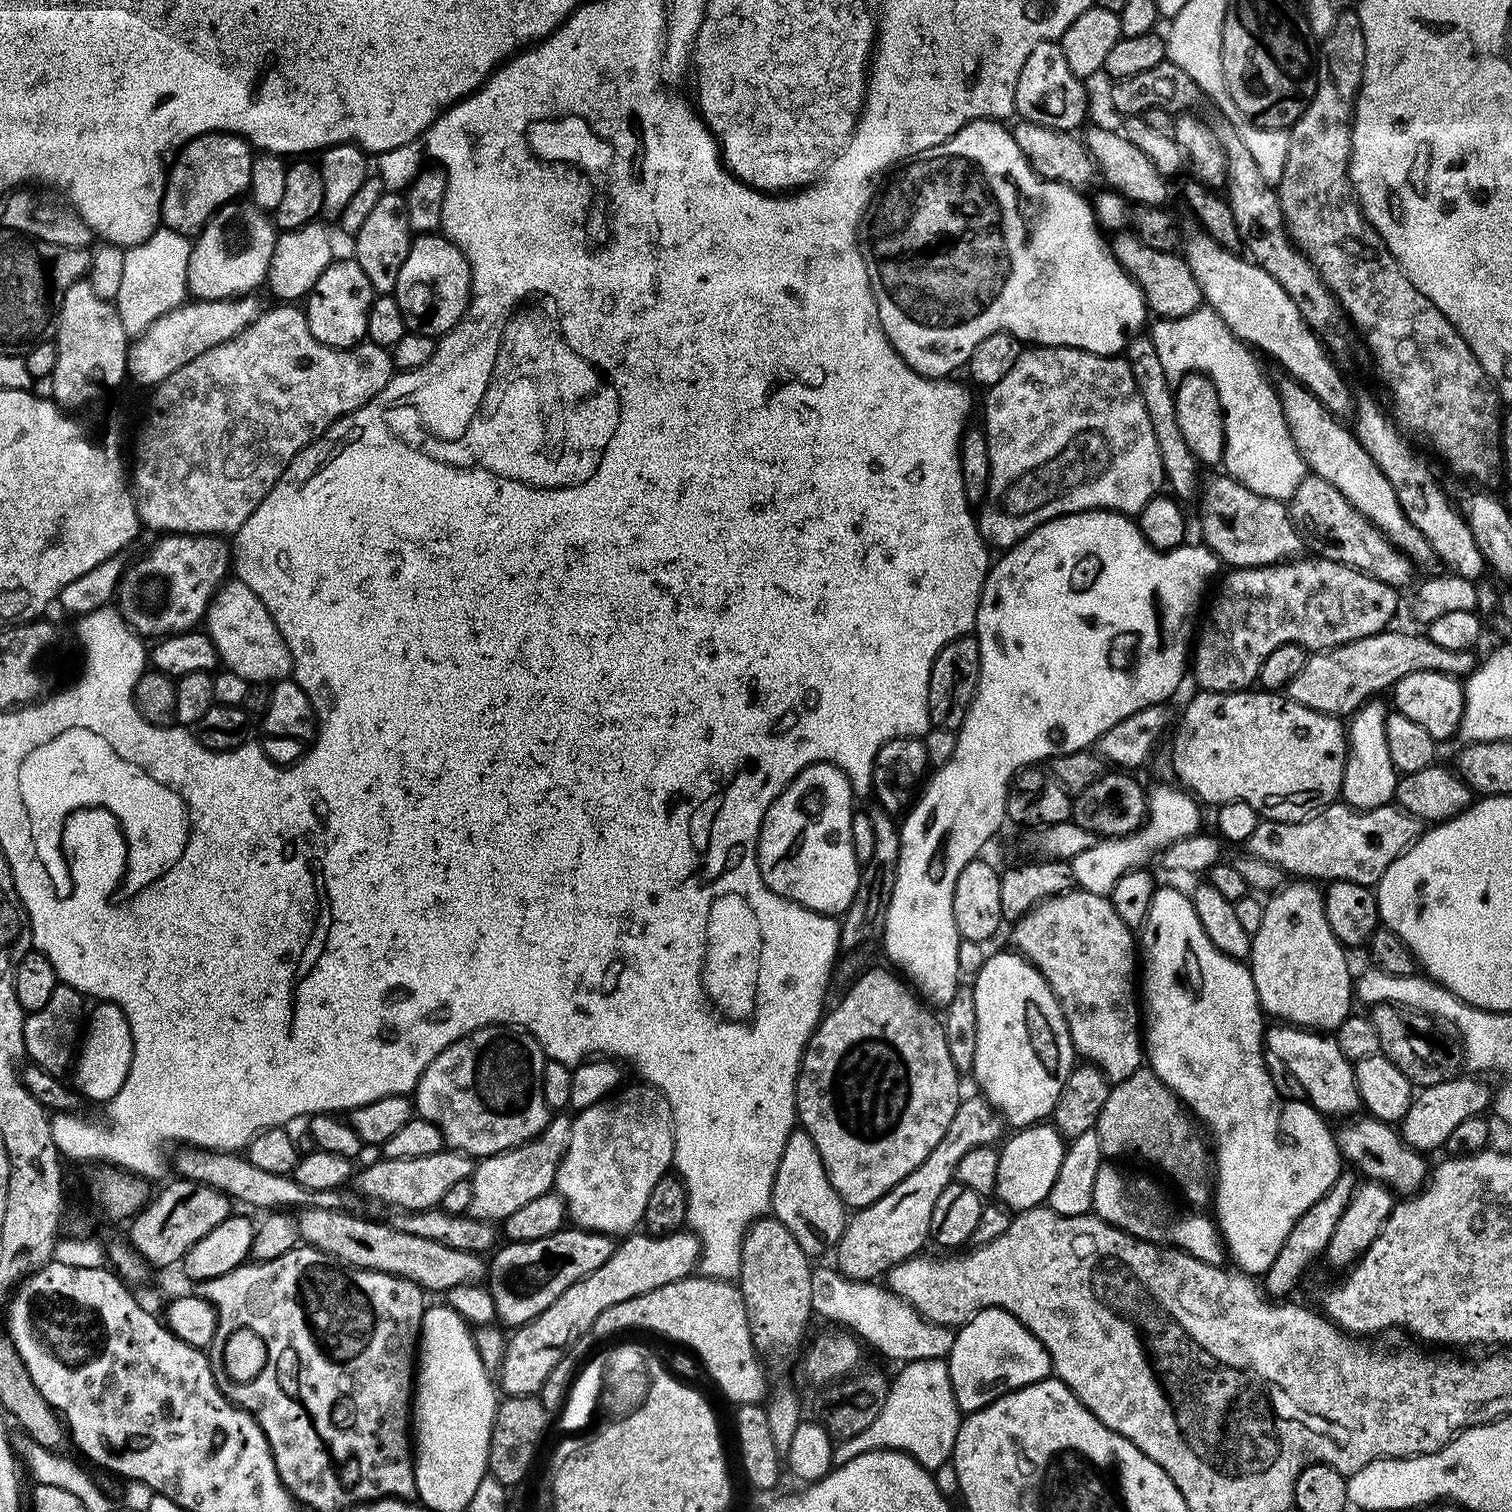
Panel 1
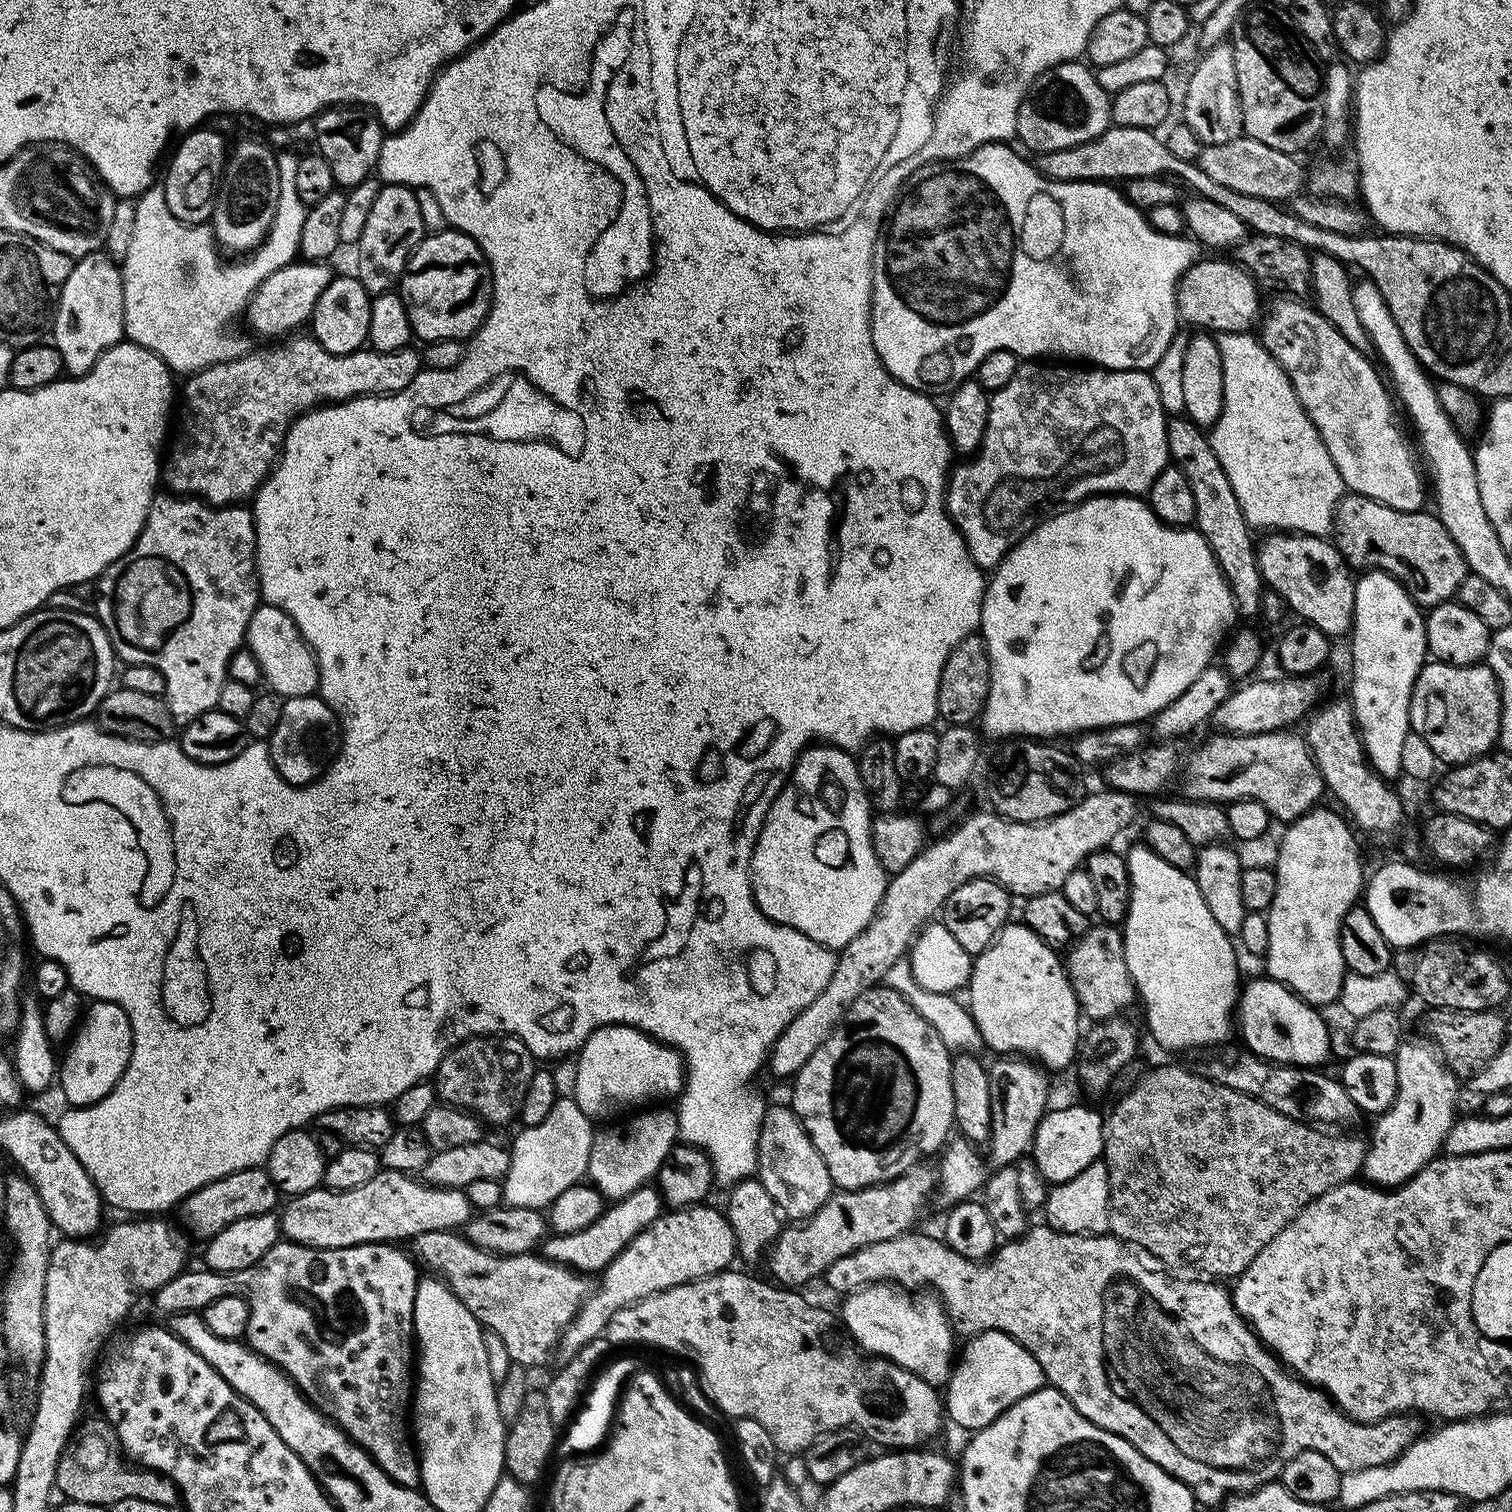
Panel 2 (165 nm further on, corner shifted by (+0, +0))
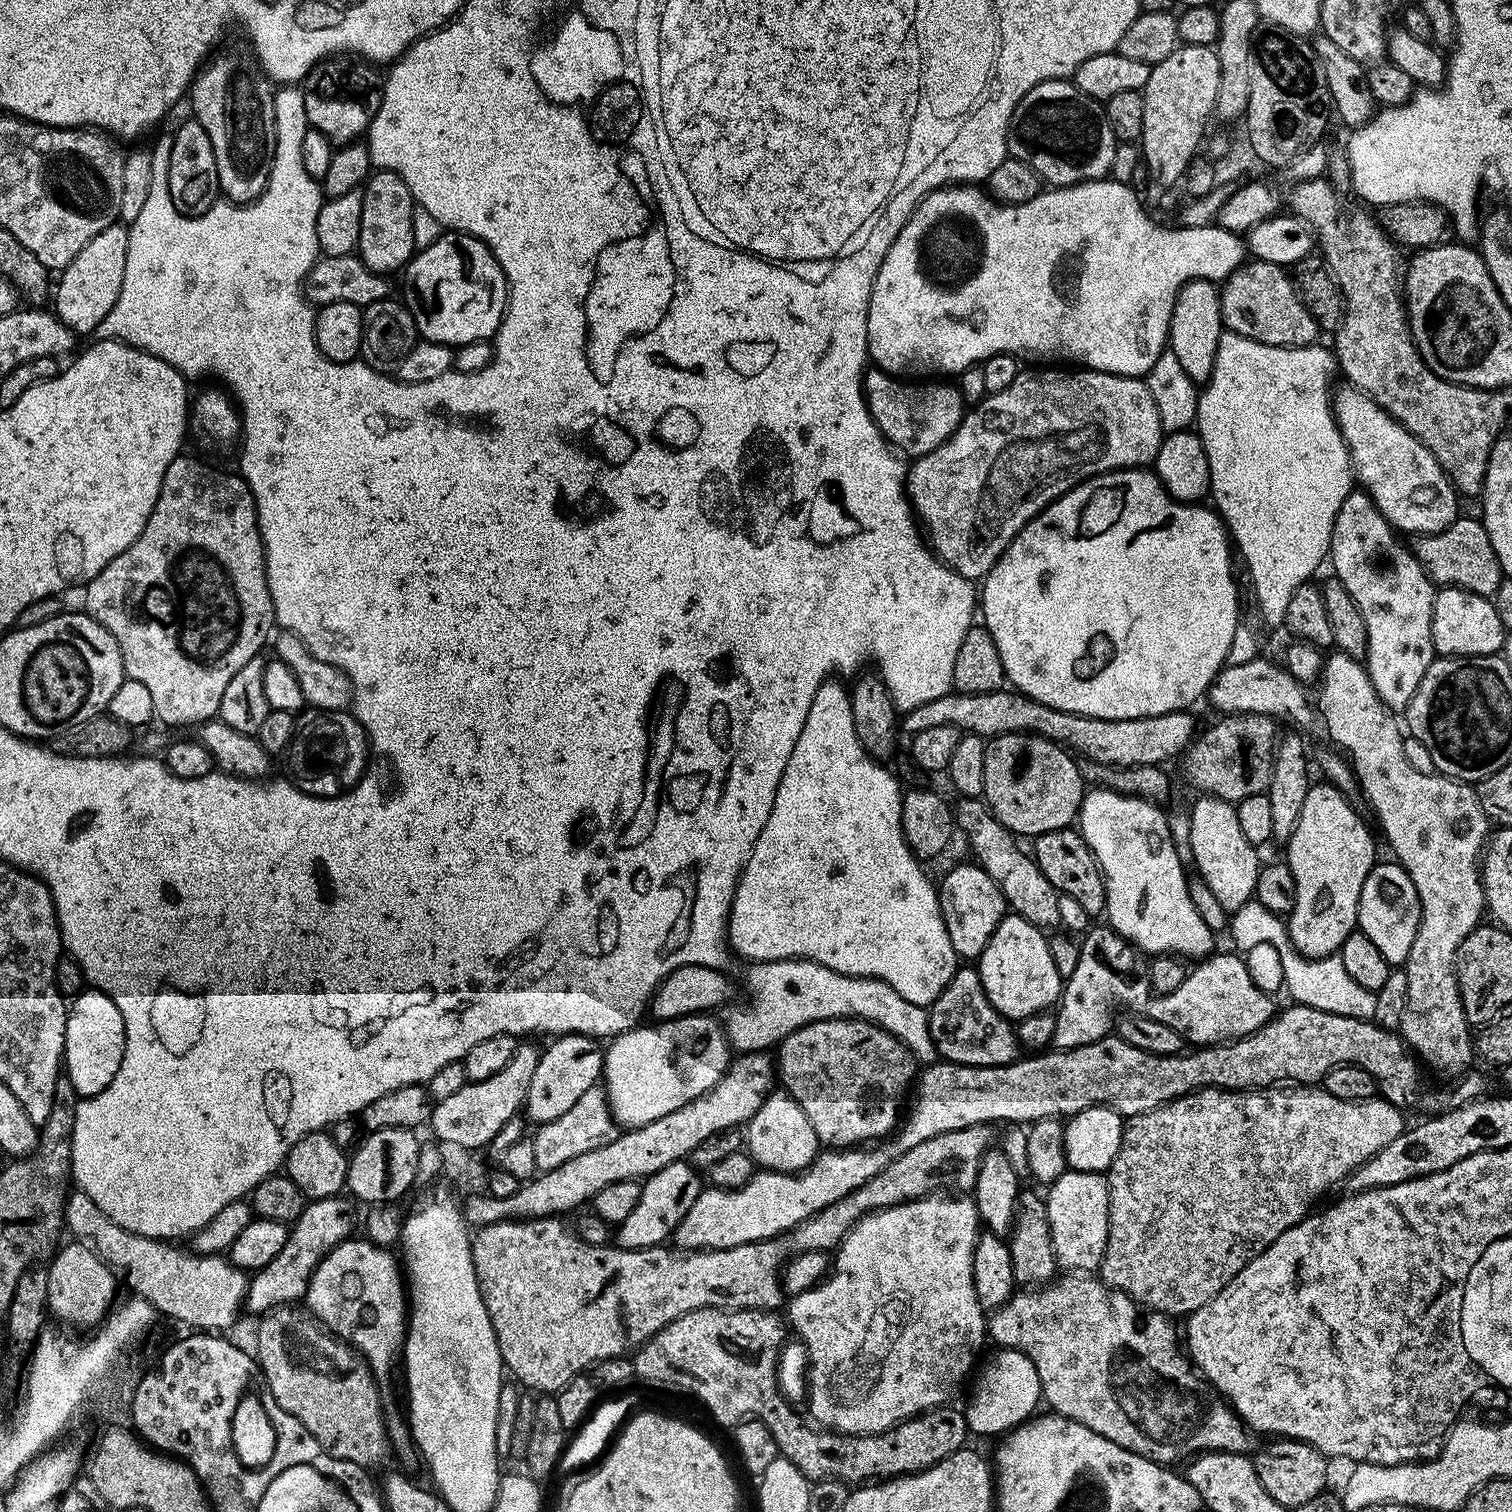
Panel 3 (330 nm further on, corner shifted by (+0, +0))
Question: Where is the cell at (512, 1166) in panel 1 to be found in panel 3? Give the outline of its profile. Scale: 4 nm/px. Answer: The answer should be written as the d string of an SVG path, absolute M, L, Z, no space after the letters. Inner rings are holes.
M597 1086L586 1090L562 1118L554 1118L554 1122L546 1122L535 1129L531 1137L534 1142L534 1158L540 1170L557 1168L562 1162L570 1162L570 1158L578 1158L578 1154L586 1154L590 1150L598 1150L598 1146L606 1146L606 1142L614 1142L618 1135L618 1125L608 1109L608 1095L603 1087Z

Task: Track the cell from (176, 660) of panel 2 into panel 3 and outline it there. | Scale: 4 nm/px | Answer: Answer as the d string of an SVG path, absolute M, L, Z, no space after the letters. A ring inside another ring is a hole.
M187 454L176 456L166 466L160 497L140 537L83 589L83 611L116 637L125 677L147 687L152 715L164 724L199 726L213 719L230 678L246 662L257 659L260 647L273 635L276 611L268 589L256 503L243 475L233 472L219 472Z

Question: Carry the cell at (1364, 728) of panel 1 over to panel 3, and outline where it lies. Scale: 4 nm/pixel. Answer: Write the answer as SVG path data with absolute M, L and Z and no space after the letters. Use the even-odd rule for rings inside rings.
M1353 490L1342 502L1338 510L1338 518L1334 518L1332 531L1332 546L1330 549L1330 564L1335 579L1346 586L1350 598L1358 606L1362 618L1366 622L1368 635L1368 655L1366 667L1368 677L1378 694L1378 698L1393 713L1400 714L1405 711L1414 698L1414 690L1418 690L1418 682L1432 665L1434 653L1432 650L1432 603L1437 594L1432 579L1424 573L1424 568L1412 552L1407 543L1403 544L1395 528L1388 523L1388 519L1376 508L1375 502L1367 492Z

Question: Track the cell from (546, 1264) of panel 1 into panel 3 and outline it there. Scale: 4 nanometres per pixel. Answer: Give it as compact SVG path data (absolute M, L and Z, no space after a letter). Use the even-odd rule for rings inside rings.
M688 1160L670 1162L653 1176L647 1177L640 1185L640 1201L638 1206L615 1229L614 1240L621 1248L655 1248L663 1245L664 1240L675 1233L678 1222L686 1218L686 1210L694 1206L698 1194L702 1191L701 1173L693 1168Z

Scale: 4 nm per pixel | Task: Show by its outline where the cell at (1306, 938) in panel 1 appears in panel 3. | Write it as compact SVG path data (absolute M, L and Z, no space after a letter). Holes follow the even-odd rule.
M1313 783L1309 787L1306 802L1302 802L1302 814L1298 818L1298 826L1294 826L1294 834L1286 845L1288 851L1286 863L1294 874L1296 887L1294 910L1286 917L1288 936L1300 955L1310 960L1337 955L1349 934L1357 931L1362 886L1378 860L1372 832L1368 829L1367 822L1352 809L1353 801L1335 784L1319 783Z

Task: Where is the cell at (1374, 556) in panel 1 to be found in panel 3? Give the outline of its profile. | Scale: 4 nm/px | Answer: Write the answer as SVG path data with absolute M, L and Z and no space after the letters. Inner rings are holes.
M1457 518L1446 531L1435 532L1433 536L1417 535L1413 540L1416 541L1411 541L1411 550L1424 568L1424 573L1432 579L1433 585L1461 588L1492 598L1506 579L1498 562L1498 554L1494 554L1494 546L1490 546L1490 534L1484 528L1483 519Z

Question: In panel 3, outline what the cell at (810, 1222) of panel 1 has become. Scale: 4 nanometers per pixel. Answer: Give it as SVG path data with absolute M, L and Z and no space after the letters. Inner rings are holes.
M783 1090L769 1092L766 1102L758 1106L758 1114L746 1125L746 1151L753 1165L769 1172L803 1172L814 1163L821 1148L810 1118L806 1118L802 1106Z

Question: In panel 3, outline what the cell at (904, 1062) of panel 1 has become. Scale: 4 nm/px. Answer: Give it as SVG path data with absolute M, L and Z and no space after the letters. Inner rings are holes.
M819 1020L784 1037L778 1045L778 1051L780 1053L775 1053L774 1056L774 1068L778 1073L779 1083L781 1080L784 1083L781 1084L783 1091L792 1096L798 1106L802 1106L821 1145L832 1150L855 1148L887 1138L896 1131L902 1116L900 1099L917 1079L918 1061L912 1051L894 1034L868 1020Z

